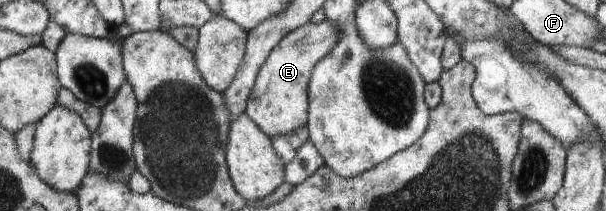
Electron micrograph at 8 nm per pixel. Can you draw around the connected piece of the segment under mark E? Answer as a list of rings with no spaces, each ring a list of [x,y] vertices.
[[[324,20],[320,24],[308,23],[296,29],[281,40],[281,43],[271,52],[269,59],[261,68],[260,74],[246,107],[249,117],[270,138],[279,137],[283,134],[295,133],[301,126],[307,126],[308,120],[308,85],[316,65],[333,51],[335,44],[339,41],[340,30],[330,21]]]

